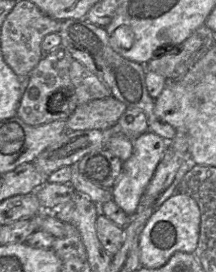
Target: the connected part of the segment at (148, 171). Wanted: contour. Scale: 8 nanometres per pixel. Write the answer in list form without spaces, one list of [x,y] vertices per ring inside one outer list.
[[[150,131],[133,138],[132,145],[132,155],[123,162],[121,173],[110,190],[113,200],[129,217],[140,209],[145,190],[168,149],[168,143]]]

